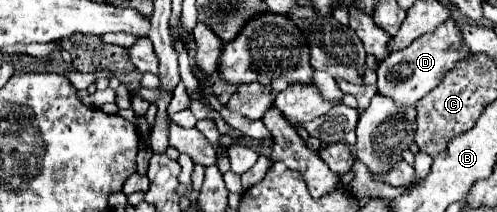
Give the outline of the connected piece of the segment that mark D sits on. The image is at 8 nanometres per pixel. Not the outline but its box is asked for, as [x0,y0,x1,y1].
[377,20,469,106]

